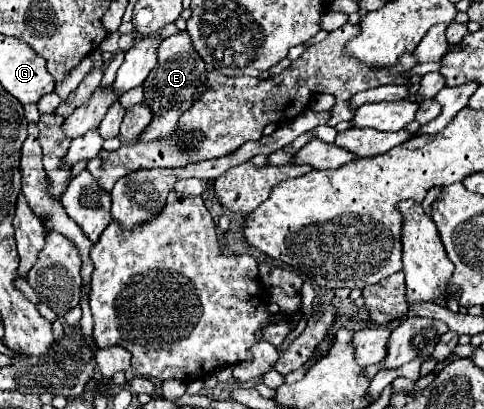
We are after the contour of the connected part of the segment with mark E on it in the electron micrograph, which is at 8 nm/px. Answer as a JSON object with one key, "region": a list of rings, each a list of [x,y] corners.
{"region":[[[187,31],[163,39],[157,51],[157,65],[155,69],[151,69],[143,85],[147,107],[153,113],[159,113],[161,109],[169,109],[169,105],[177,105],[177,101],[187,101],[187,99],[191,101],[193,93],[197,93],[197,81],[201,81],[203,73],[205,73],[205,61],[193,49]]]}

